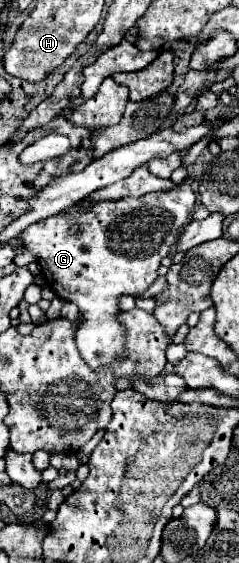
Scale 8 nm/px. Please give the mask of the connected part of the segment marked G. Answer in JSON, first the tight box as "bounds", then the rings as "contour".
{"bounds":[21,183,195,369],"contour":[[[189,183],[175,191],[147,193],[119,201],[99,201],[93,205],[75,203],[65,213],[57,213],[21,231],[21,243],[37,257],[45,283],[63,301],[79,307],[81,321],[75,331],[75,345],[91,369],[113,367],[125,357],[127,331],[119,321],[119,301],[123,295],[137,297],[157,279],[161,259],[177,245],[183,225],[187,225],[195,205]]]}

